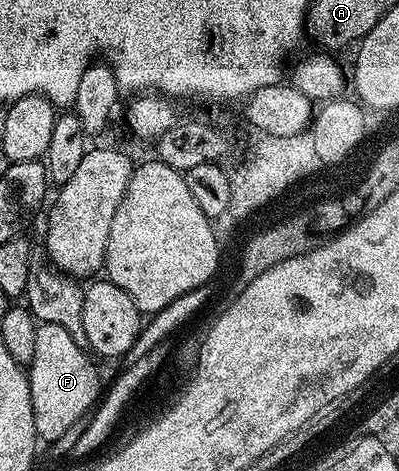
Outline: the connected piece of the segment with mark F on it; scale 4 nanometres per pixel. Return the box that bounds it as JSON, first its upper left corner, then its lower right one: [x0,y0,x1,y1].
[26,324,102,443]

